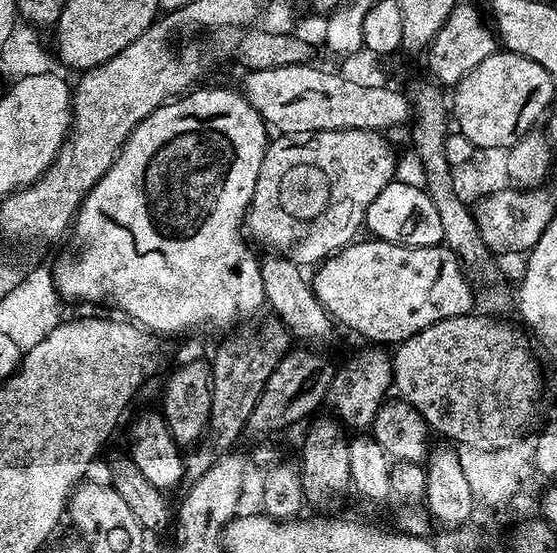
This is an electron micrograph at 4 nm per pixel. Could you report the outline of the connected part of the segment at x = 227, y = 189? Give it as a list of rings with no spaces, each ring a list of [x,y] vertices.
[[[207,87],[207,88],[205,88],[205,89],[204,89],[204,91],[199,91],[199,90],[200,90],[200,89],[195,89],[195,90],[192,90],[192,91],[191,91],[191,92],[190,92],[190,93],[187,93],[187,94],[184,94],[184,95],[183,95],[183,96],[182,96],[182,97],[179,97],[179,98],[176,98],[176,99],[175,99],[175,100],[174,100],[174,101],[168,101],[168,102],[166,102],[166,103],[164,103],[164,104],[163,104],[163,106],[161,106],[161,107],[158,107],[158,108],[157,108],[157,110],[156,110],[156,111],[154,111],[154,112],[153,112],[153,113],[149,113],[149,117],[145,117],[145,121],[141,121],[141,125],[137,125],[137,129],[133,129],[133,133],[132,133],[132,134],[131,134],[131,136],[129,136],[129,138],[128,138],[128,139],[127,139],[127,140],[126,140],[126,141],[125,141],[125,145],[124,145],[124,146],[123,146],[123,147],[122,147],[122,148],[121,148],[121,150],[119,150],[119,156],[117,156],[117,157],[116,157],[116,158],[115,158],[115,160],[114,160],[114,161],[113,161],[113,165],[109,165],[109,171],[108,171],[108,172],[107,172],[107,173],[105,173],[105,175],[104,175],[104,176],[103,176],[103,177],[101,177],[101,181],[97,181],[97,185],[93,185],[93,189],[89,189],[89,193],[88,193],[88,194],[87,194],[87,196],[86,196],[86,197],[85,197],[85,201],[84,201],[84,202],[83,202],[83,204],[82,204],[82,205],[80,205],[80,206],[79,206],[79,211],[78,211],[78,212],[77,212],[77,214],[76,214],[76,215],[75,215],[75,221],[74,221],[74,224],[73,224],[73,235],[74,235],[74,231],[75,231],[75,252],[73,252],[73,253],[72,253],[72,255],[67,255],[67,256],[65,256],[65,257],[64,257],[64,259],[59,259],[59,260],[57,260],[57,261],[56,261],[56,263],[55,263],[55,267],[54,267],[54,266],[53,266],[53,274],[54,274],[54,278],[55,278],[55,287],[56,287],[56,289],[57,289],[57,291],[58,291],[58,292],[59,292],[59,294],[60,294],[60,296],[62,296],[62,298],[63,298],[63,299],[64,299],[64,300],[67,300],[67,299],[80,299],[80,301],[81,301],[81,302],[83,302],[83,303],[99,303],[99,302],[101,302],[101,301],[102,301],[102,299],[108,299],[108,301],[109,301],[109,302],[111,302],[111,303],[112,303],[112,305],[113,305],[113,306],[115,306],[115,307],[120,307],[120,309],[121,309],[121,310],[123,310],[123,311],[124,311],[124,313],[125,313],[125,314],[127,314],[127,315],[124,315],[124,316],[126,316],[126,318],[127,318],[127,319],[128,319],[128,320],[131,320],[131,321],[134,321],[134,322],[135,322],[135,323],[136,323],[136,324],[138,324],[138,326],[140,326],[140,327],[142,327],[142,328],[144,328],[144,329],[146,329],[146,330],[148,330],[148,331],[150,331],[150,332],[152,332],[152,333],[158,333],[158,334],[159,334],[159,335],[160,335],[160,336],[163,336],[163,337],[166,337],[166,335],[183,335],[183,334],[185,334],[185,333],[186,333],[186,331],[223,331],[223,330],[224,330],[224,331],[223,331],[223,332],[226,332],[226,331],[227,331],[227,330],[228,330],[228,329],[231,329],[231,328],[227,328],[227,329],[226,329],[226,327],[231,327],[231,326],[233,326],[233,325],[234,325],[234,323],[235,323],[235,322],[237,322],[237,321],[238,321],[238,319],[239,319],[239,318],[241,318],[241,317],[242,317],[242,315],[251,315],[251,314],[253,314],[253,313],[254,313],[254,311],[259,311],[259,310],[261,310],[261,309],[262,309],[262,310],[264,310],[264,307],[265,307],[265,289],[264,289],[264,288],[263,288],[263,282],[262,282],[262,281],[261,281],[261,269],[260,269],[260,268],[259,268],[259,265],[260,265],[260,262],[261,262],[261,259],[260,259],[260,256],[258,256],[258,257],[257,257],[257,256],[255,256],[255,255],[254,255],[254,253],[253,253],[253,252],[251,252],[251,251],[250,251],[250,249],[249,249],[249,248],[247,248],[247,243],[248,243],[248,240],[247,240],[247,239],[246,239],[246,238],[245,238],[245,220],[246,220],[246,218],[247,218],[247,208],[248,208],[248,207],[250,207],[250,205],[251,205],[251,198],[252,198],[252,197],[253,197],[253,193],[254,193],[254,192],[255,192],[255,186],[256,186],[256,185],[257,185],[257,173],[261,173],[261,161],[262,161],[262,160],[263,160],[263,158],[264,158],[264,157],[265,157],[265,153],[266,153],[266,152],[267,152],[267,145],[268,145],[268,142],[269,142],[269,128],[268,128],[268,126],[267,126],[267,124],[266,124],[266,123],[264,123],[264,122],[263,122],[263,118],[262,118],[262,117],[261,117],[261,116],[259,116],[259,114],[258,114],[258,113],[257,113],[257,109],[253,109],[253,105],[249,105],[249,101],[248,101],[248,100],[247,100],[247,99],[246,99],[246,97],[244,97],[244,96],[243,96],[243,93],[242,93],[242,90],[239,90],[239,89],[235,89],[235,91],[230,91],[230,89],[229,89],[229,88],[227,88],[227,87]]]

